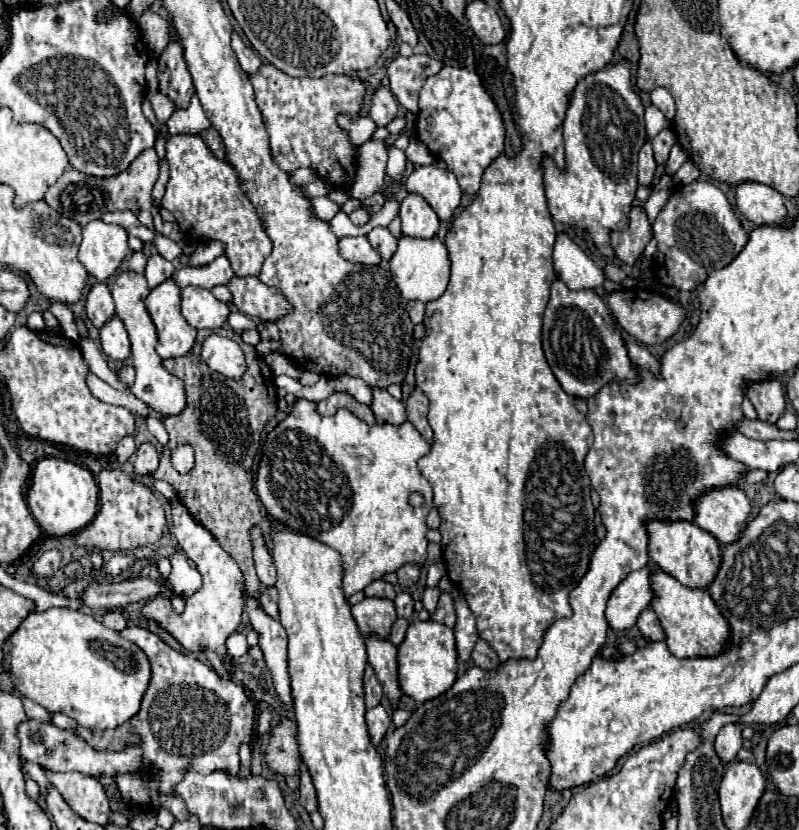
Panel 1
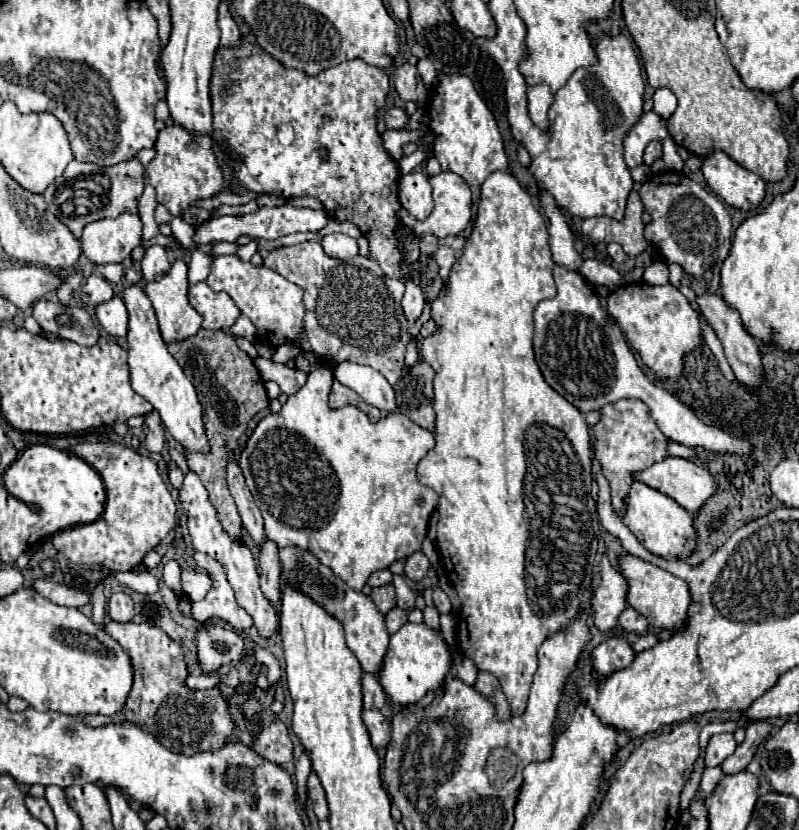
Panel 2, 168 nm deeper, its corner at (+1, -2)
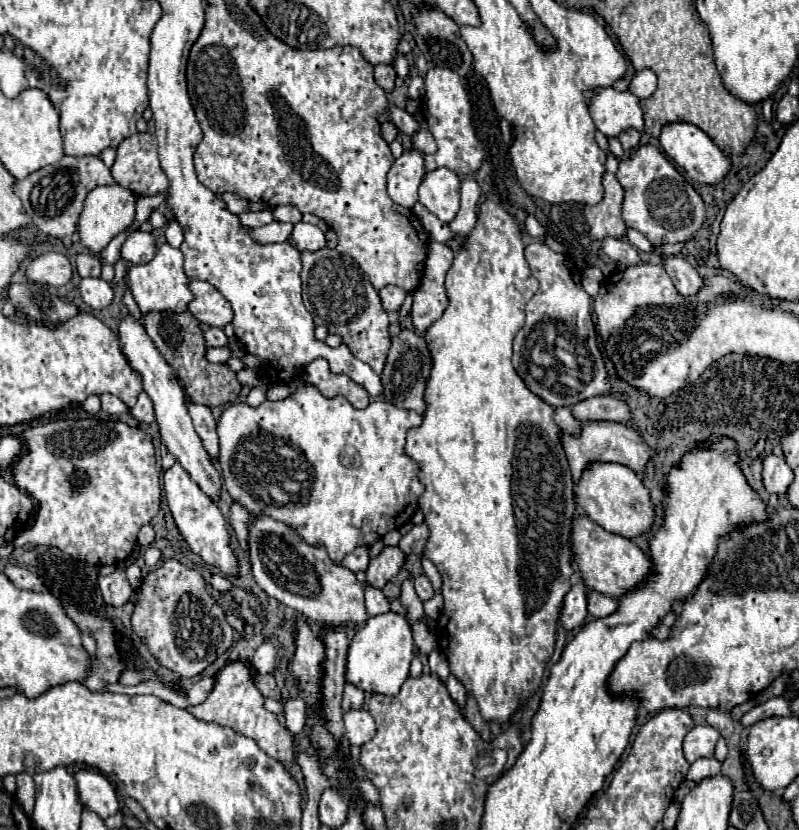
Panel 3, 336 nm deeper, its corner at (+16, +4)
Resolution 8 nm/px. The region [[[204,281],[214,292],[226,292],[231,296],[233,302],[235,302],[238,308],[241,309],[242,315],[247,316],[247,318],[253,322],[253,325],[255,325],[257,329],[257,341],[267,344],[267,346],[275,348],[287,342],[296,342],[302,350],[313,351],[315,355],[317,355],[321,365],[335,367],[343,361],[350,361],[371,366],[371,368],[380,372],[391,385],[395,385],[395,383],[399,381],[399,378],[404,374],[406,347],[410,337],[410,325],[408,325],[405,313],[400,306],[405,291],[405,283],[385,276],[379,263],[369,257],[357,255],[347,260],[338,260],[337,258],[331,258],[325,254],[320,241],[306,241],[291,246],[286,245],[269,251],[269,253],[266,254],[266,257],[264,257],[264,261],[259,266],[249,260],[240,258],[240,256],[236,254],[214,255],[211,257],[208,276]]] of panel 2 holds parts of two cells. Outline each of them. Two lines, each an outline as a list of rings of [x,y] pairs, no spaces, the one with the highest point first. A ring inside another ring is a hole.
[[[306,241],[269,251],[262,262],[304,290],[306,316],[298,346],[311,350],[321,365],[335,367],[343,361],[371,366],[395,385],[404,374],[409,342],[407,318],[400,306],[405,283],[385,276],[377,261],[357,255],[347,260],[327,256],[320,241]]]
[[[222,254],[211,257],[205,284],[214,292],[226,292],[257,329],[257,341],[273,348],[287,342],[298,343],[299,333],[304,332],[306,306],[304,290],[298,284],[263,263],[257,266],[236,254]]]

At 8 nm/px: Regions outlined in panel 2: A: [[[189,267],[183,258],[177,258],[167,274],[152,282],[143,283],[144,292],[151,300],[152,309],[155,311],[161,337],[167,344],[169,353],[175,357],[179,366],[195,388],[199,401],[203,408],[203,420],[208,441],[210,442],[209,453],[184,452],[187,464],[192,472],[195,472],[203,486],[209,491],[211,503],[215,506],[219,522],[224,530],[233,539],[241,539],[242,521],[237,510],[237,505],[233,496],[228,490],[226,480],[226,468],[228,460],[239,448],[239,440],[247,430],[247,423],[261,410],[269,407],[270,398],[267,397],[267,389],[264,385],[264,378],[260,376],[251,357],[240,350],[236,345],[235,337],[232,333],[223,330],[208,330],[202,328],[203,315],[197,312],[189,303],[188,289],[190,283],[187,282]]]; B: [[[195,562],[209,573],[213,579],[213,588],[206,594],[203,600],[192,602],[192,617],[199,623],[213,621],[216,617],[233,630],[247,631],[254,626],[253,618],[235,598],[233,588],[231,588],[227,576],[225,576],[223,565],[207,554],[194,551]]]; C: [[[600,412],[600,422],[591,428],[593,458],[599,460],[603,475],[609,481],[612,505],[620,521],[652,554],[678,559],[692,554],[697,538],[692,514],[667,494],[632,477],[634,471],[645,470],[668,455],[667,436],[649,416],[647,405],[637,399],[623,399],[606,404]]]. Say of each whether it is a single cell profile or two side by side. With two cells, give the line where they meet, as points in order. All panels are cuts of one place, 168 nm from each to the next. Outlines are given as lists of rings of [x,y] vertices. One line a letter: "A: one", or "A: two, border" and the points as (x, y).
A: two, border (201, 328), (194, 334), (167, 344)
B: one
C: two, border (633, 480), (628, 485), (627, 492), (623, 496), (623, 509), (620, 514)

